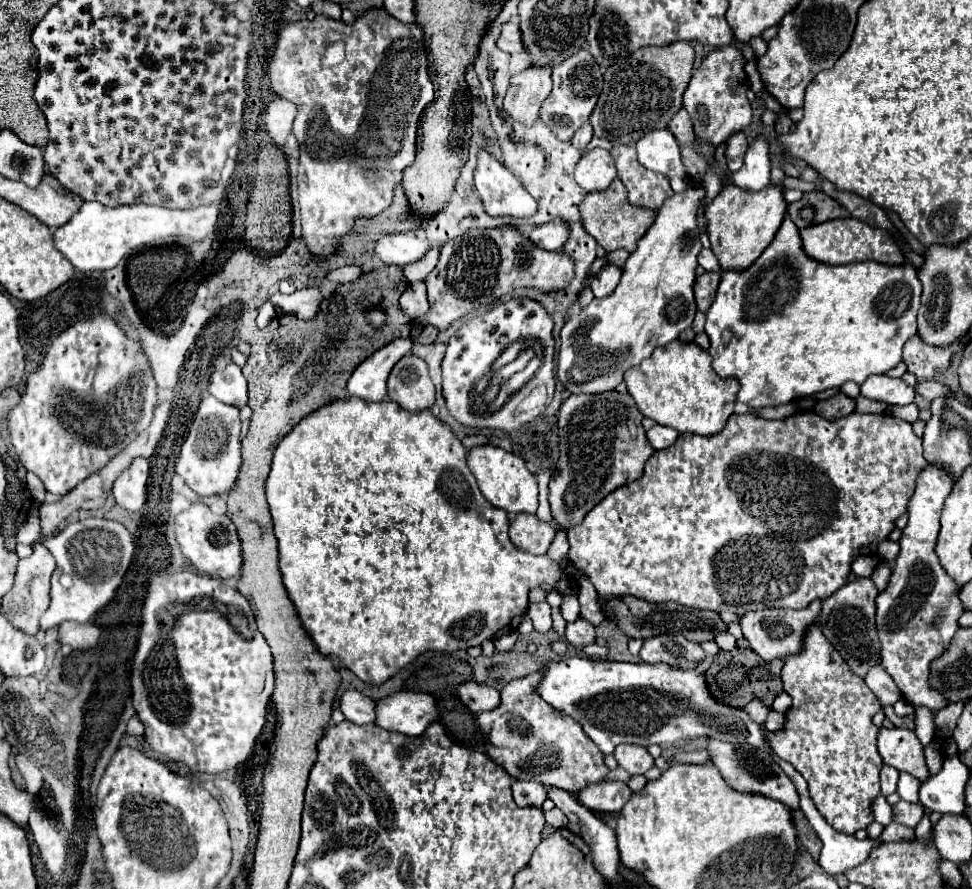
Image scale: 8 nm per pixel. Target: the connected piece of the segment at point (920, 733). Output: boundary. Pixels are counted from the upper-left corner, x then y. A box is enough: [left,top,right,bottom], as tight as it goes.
[914,706,936,746]

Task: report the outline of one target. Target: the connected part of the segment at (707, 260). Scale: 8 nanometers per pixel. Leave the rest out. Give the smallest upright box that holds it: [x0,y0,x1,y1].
[698,248,720,272]

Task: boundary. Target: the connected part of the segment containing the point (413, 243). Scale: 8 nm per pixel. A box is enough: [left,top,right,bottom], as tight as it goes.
[376,234,430,264]

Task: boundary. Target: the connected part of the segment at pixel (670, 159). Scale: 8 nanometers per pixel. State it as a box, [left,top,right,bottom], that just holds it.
[636,130,688,193]

